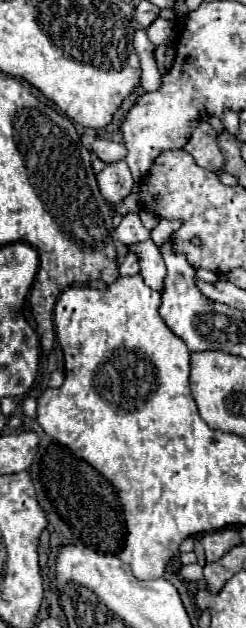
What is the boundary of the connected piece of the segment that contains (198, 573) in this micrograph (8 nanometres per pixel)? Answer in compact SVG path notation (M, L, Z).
M200 564L182 566L180 574L182 574L182 578L184 578L186 582L200 582L200 580L202 580L202 566L200 566Z

